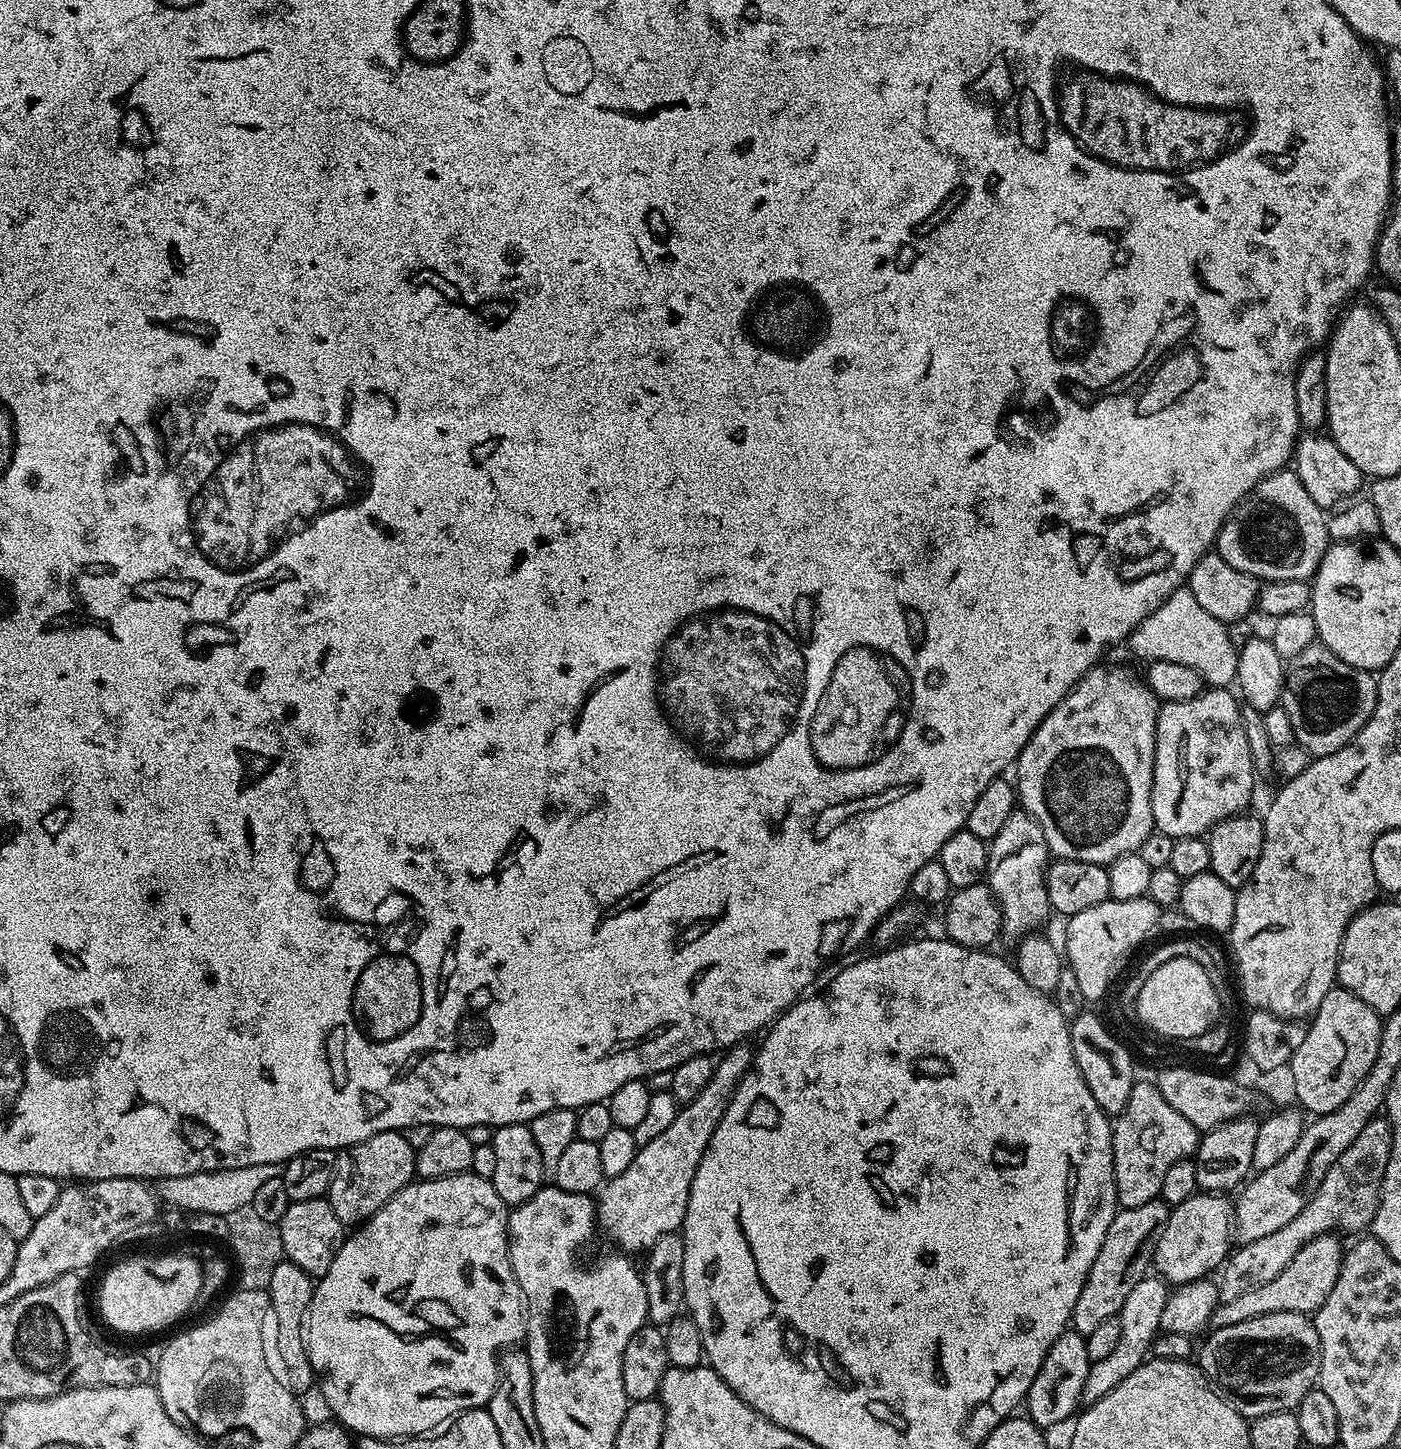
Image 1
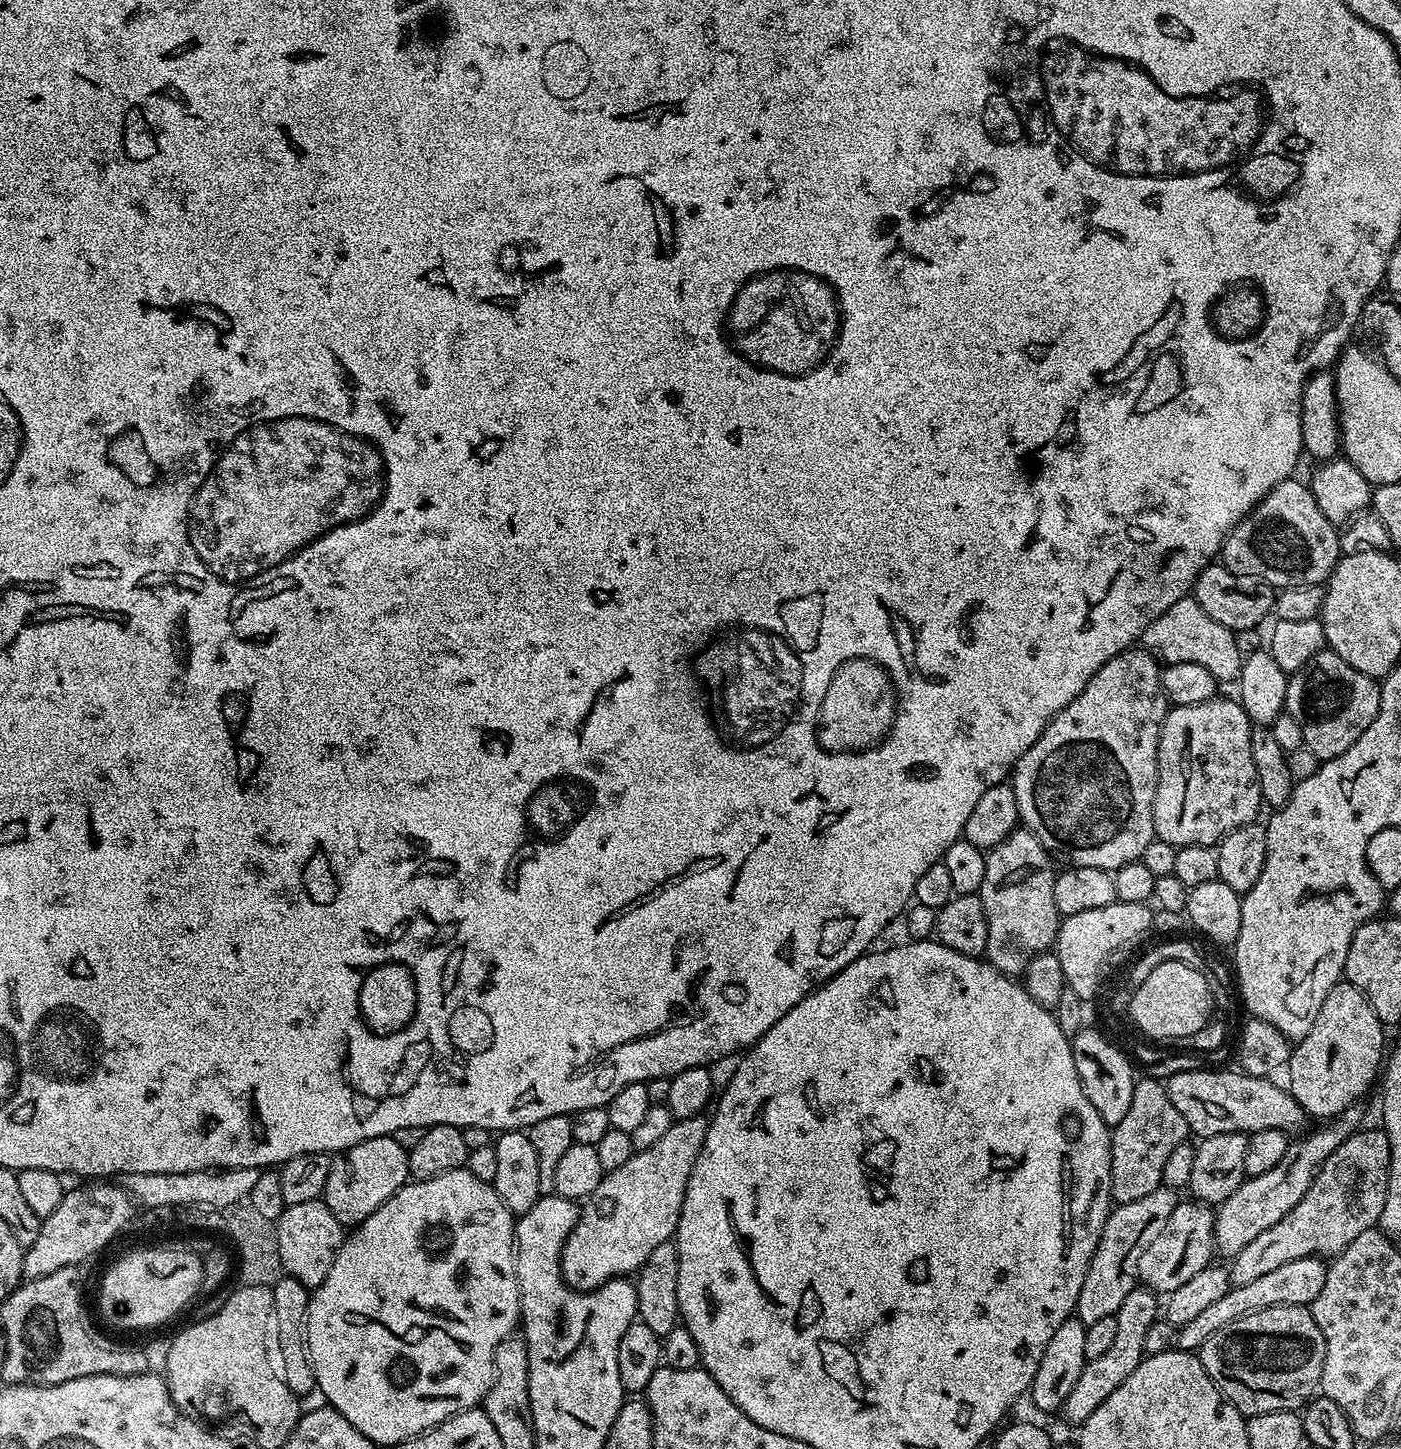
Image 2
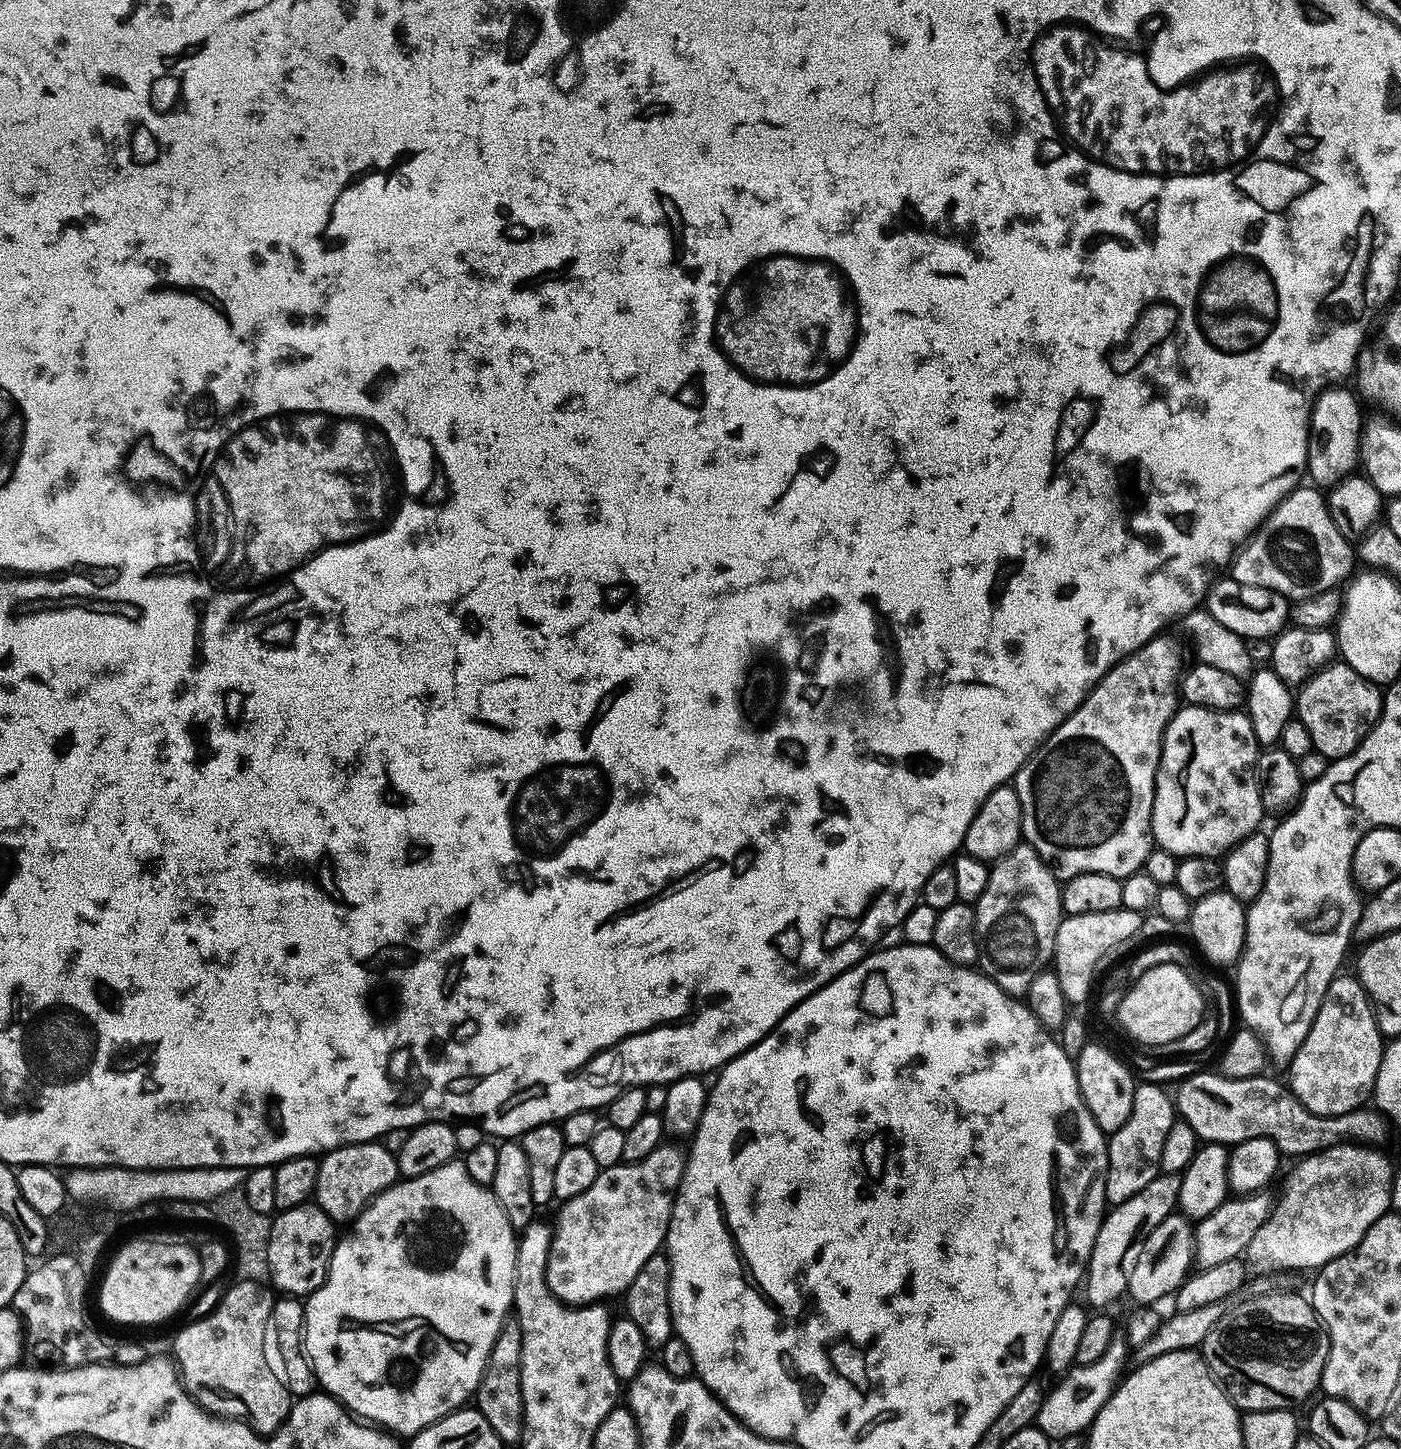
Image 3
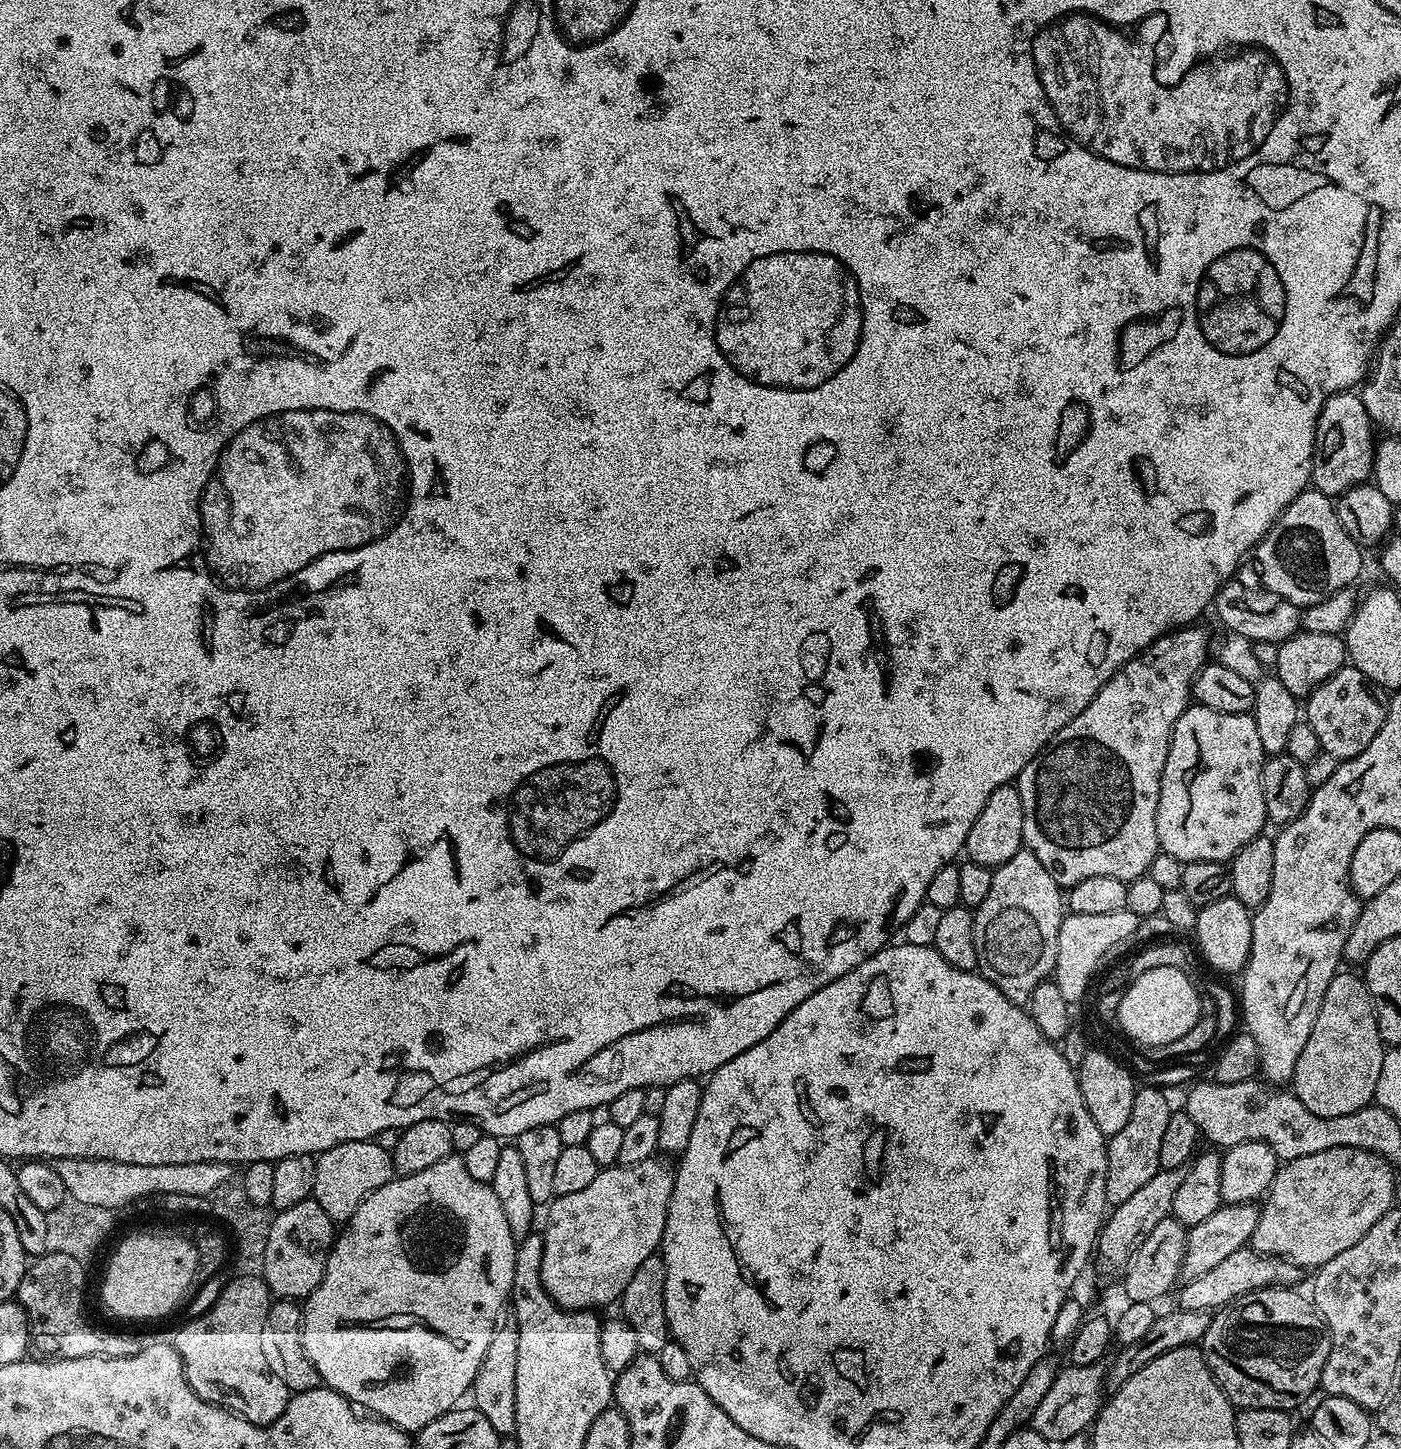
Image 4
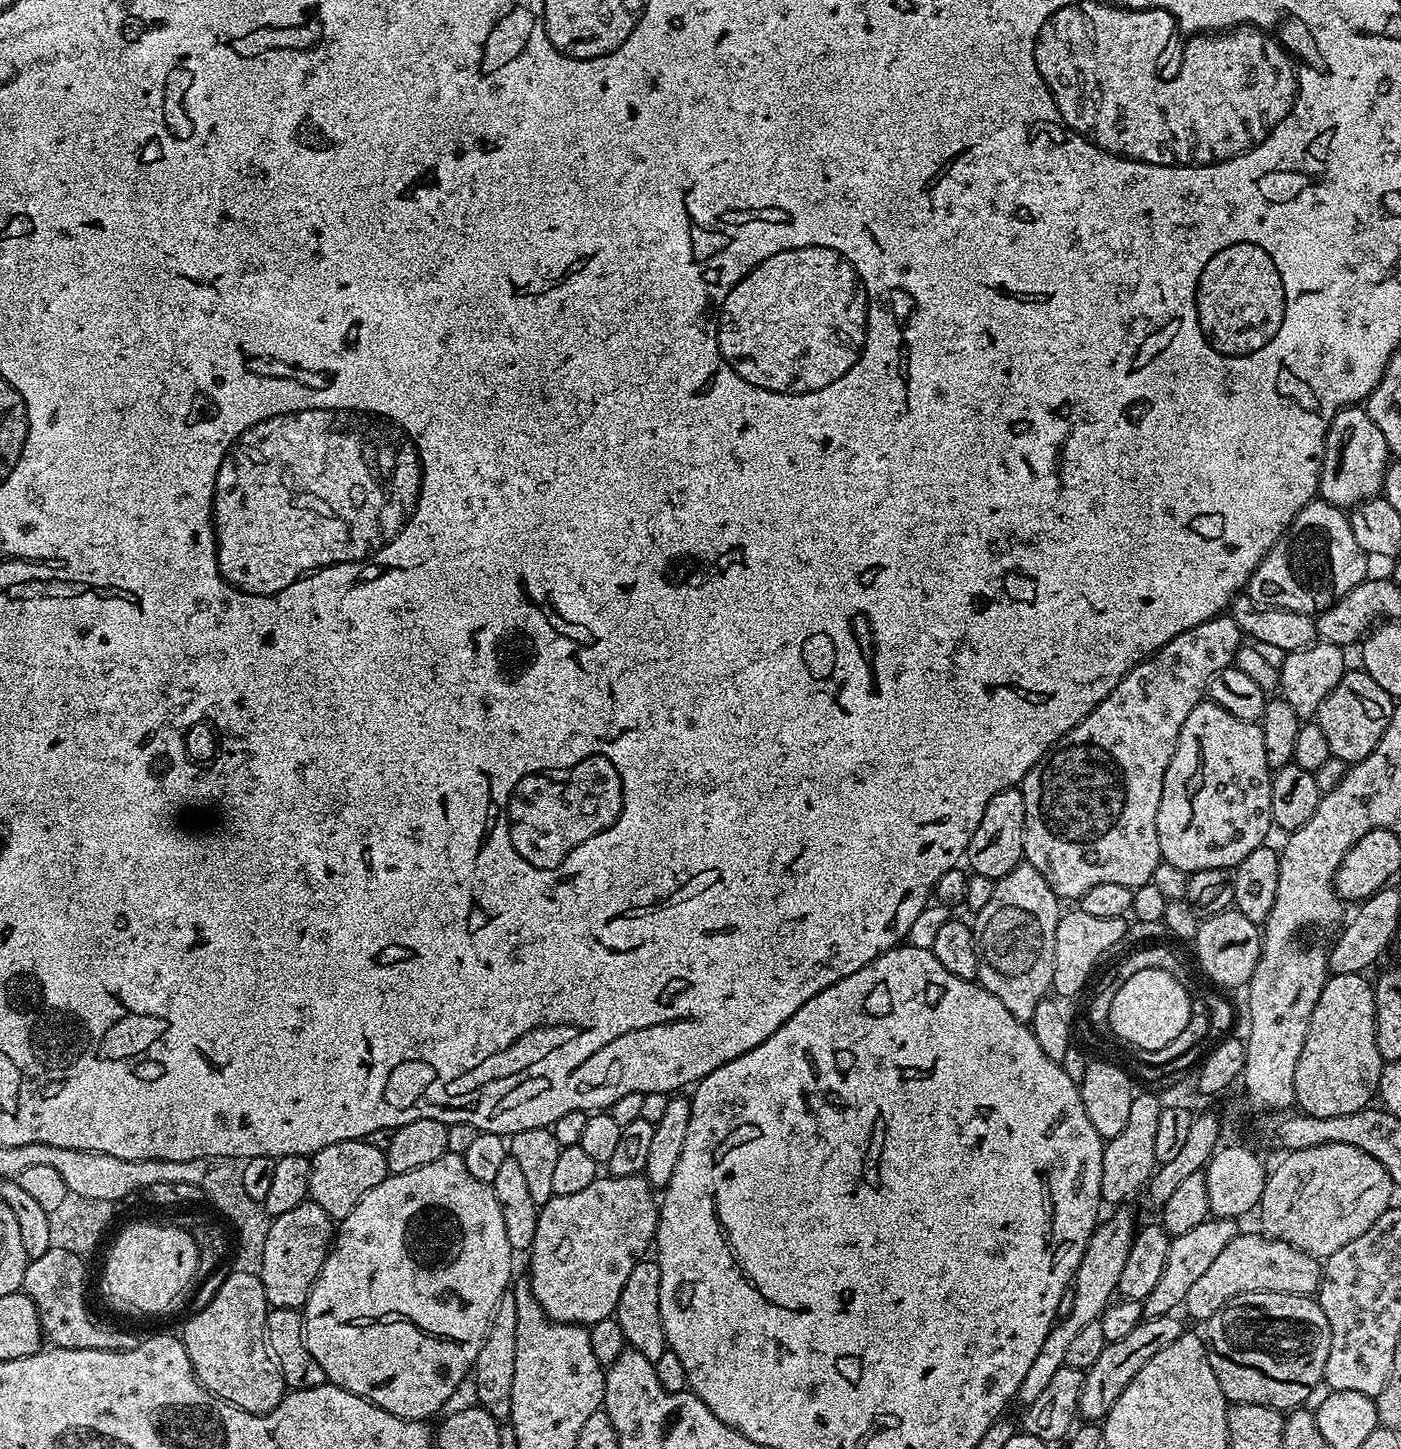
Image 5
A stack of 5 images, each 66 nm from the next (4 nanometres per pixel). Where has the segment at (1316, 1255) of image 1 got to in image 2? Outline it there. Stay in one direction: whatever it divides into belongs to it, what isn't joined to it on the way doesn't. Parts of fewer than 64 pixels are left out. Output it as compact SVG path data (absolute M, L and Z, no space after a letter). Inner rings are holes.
M1307 1256L1277 1266L1275 1270L1270 1270L1270 1274L1262 1274L1262 1278L1254 1282L1229 1287L1228 1292L1222 1294L1222 1298L1217 1298L1207 1310L1202 1310L1198 1318L1179 1325L1174 1336L1175 1347L1181 1352L1196 1352L1202 1346L1202 1342L1206 1342L1210 1334L1218 1334L1222 1326L1230 1326L1230 1322L1246 1314L1266 1310L1270 1306L1311 1306L1314 1298L1318 1298L1318 1293L1322 1291L1322 1286L1326 1284L1327 1273L1328 1264L1321 1257Z

